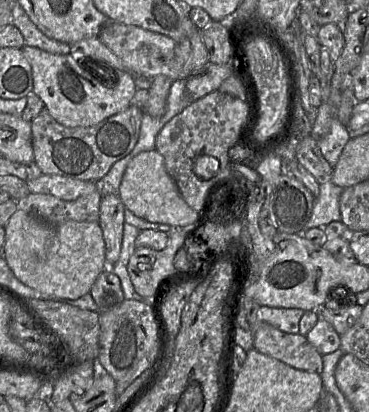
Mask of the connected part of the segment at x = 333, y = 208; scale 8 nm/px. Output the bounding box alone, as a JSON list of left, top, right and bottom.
[304,181,344,231]

